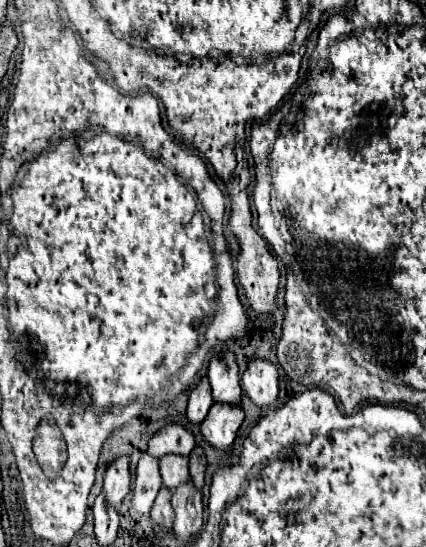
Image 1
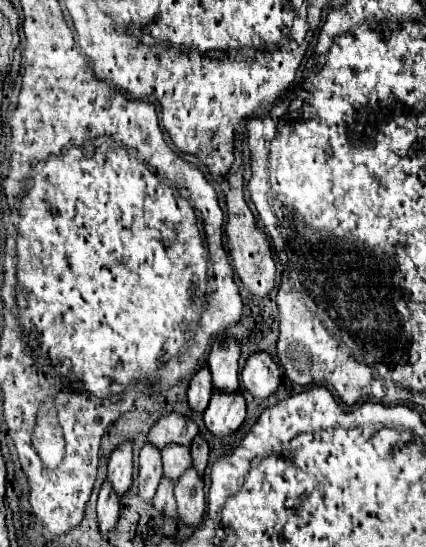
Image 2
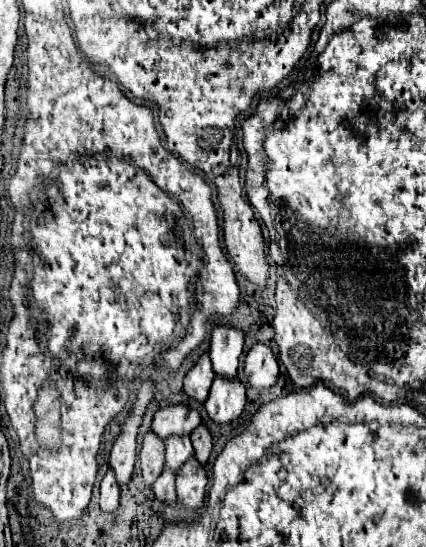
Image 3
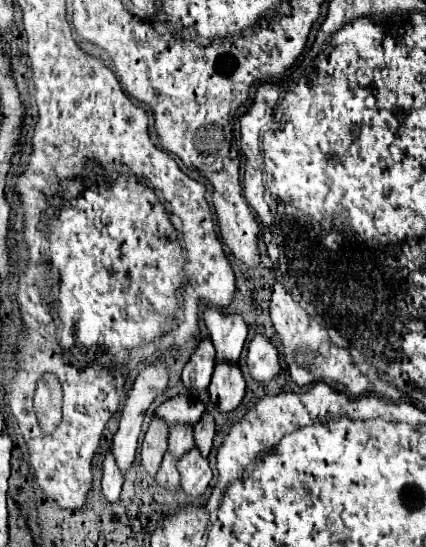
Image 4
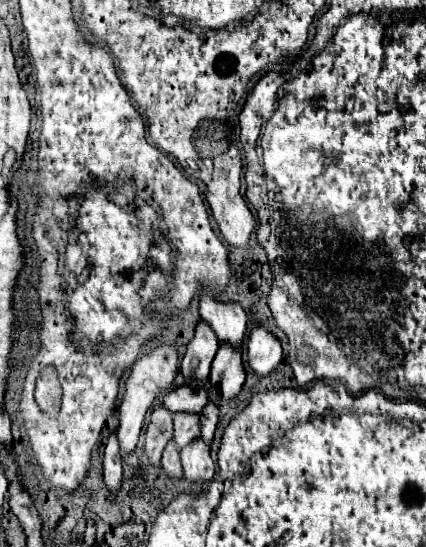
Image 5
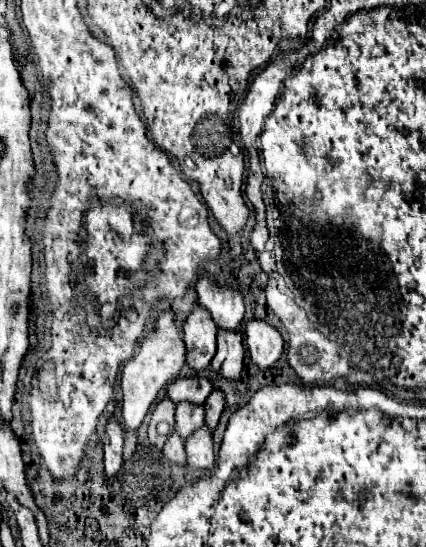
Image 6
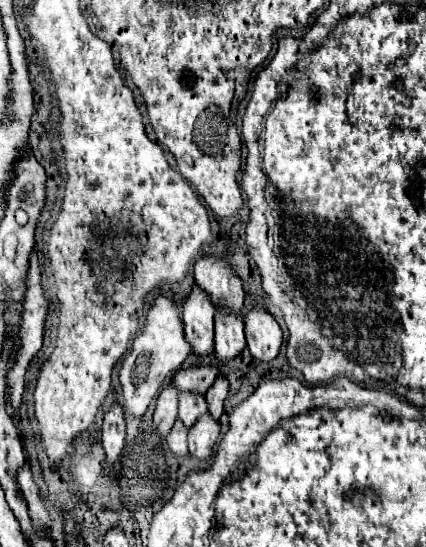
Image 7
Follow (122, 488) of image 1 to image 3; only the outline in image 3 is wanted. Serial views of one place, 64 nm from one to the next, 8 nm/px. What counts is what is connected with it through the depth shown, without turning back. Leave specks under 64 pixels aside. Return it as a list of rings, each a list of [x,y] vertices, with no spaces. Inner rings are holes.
[[[144,382],[138,392],[136,406],[132,408],[130,418],[122,426],[122,434],[116,438],[114,448],[110,452],[110,468],[118,480],[118,486],[128,484],[128,480],[132,476],[132,468],[134,468],[134,460],[136,460],[136,434],[142,424],[142,414],[146,410],[150,398],[152,398],[152,382]]]

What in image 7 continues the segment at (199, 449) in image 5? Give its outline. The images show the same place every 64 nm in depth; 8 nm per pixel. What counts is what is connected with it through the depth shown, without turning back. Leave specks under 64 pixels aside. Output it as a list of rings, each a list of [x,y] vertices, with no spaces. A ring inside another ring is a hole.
[[[204,414],[188,432],[188,450],[192,458],[208,460],[212,456],[212,446],[218,440],[220,424],[210,416]]]

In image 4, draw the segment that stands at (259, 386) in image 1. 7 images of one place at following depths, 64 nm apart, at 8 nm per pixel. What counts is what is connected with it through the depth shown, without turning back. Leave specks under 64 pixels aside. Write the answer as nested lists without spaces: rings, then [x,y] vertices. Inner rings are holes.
[[[256,336],[248,348],[248,370],[256,382],[268,382],[280,372],[278,350],[264,336]]]

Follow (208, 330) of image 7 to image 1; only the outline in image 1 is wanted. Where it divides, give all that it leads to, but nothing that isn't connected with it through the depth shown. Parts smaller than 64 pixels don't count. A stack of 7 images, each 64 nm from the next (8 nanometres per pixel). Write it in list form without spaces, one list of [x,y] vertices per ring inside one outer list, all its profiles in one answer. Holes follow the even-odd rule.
[[[204,378],[190,394],[190,402],[188,402],[188,420],[190,420],[190,424],[198,426],[200,422],[204,422],[204,418],[208,416],[210,406],[212,406],[210,384],[208,384],[208,378]]]

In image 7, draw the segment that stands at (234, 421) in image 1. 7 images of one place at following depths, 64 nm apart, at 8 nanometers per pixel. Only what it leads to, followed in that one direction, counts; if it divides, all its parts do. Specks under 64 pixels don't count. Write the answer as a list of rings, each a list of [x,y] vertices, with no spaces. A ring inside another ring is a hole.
[[[216,312],[216,360],[232,362],[246,348],[242,316]]]

